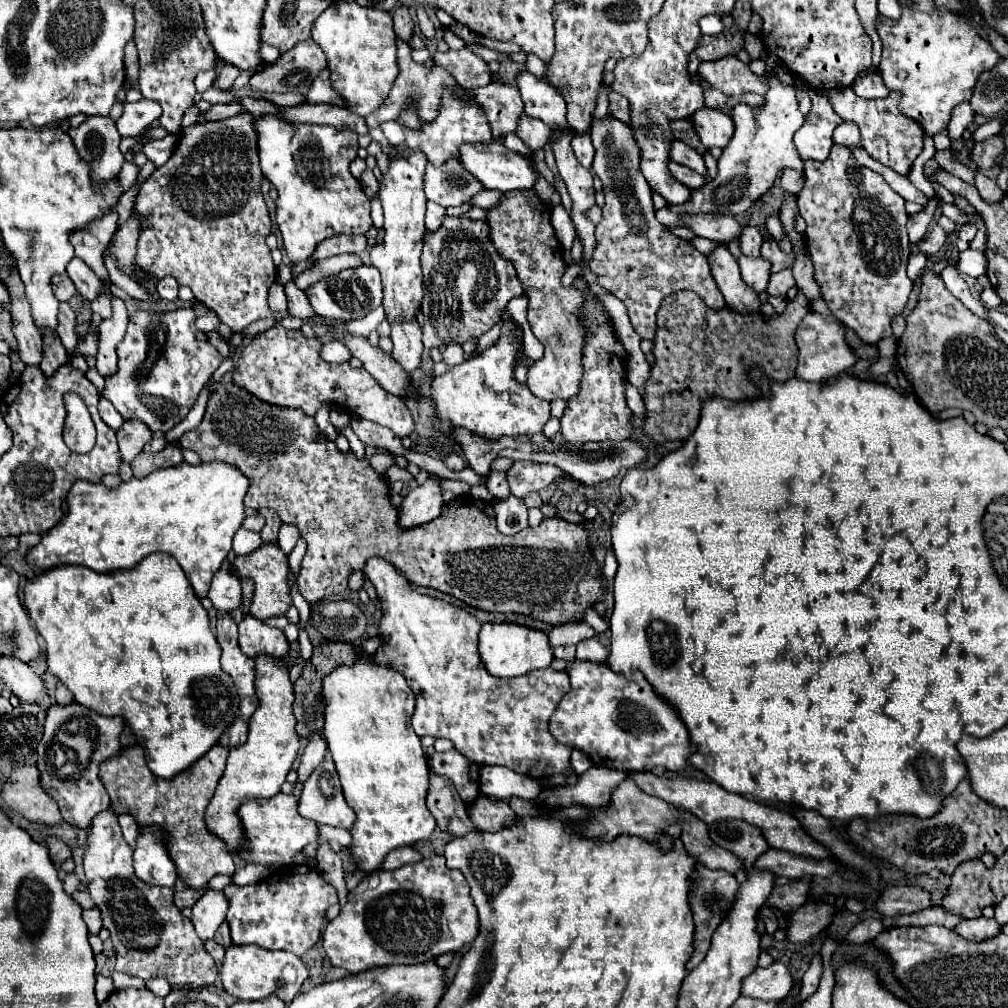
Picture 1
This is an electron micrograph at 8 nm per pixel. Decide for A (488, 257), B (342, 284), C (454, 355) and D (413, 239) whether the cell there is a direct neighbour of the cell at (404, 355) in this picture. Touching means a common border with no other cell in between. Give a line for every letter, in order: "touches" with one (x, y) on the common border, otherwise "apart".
A: touches (423, 346)
B: apart
C: apart
D: touches (402, 320)

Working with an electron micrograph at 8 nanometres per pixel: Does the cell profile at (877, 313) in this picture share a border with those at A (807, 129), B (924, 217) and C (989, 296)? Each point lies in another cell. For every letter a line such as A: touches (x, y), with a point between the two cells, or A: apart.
A: touches (820, 160)
B: touches (907, 231)
C: apart

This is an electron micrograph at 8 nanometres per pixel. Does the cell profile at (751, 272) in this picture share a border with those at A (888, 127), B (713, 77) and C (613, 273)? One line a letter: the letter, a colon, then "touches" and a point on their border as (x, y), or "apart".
A: apart
B: apart
C: apart

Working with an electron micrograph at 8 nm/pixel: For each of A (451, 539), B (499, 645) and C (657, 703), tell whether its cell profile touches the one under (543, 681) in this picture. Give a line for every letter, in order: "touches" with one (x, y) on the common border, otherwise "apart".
A: touches (393, 564)
B: touches (493, 674)
C: touches (554, 712)

